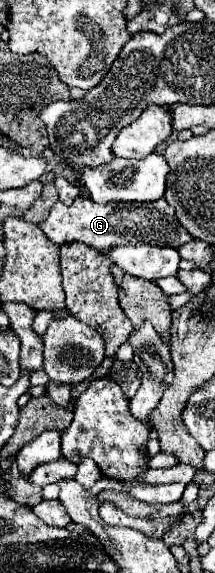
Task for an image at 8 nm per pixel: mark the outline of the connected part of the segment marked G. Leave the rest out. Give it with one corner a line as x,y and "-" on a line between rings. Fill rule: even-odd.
78,196
70,206
56,202
44,222
40,222
42,232
58,246
68,242
84,242
98,252
108,254
108,246
120,244
158,244
158,246
172,246
178,248
192,240
192,236
176,222
172,208
164,202
164,198
154,202
110,202
110,204
96,204
90,198

